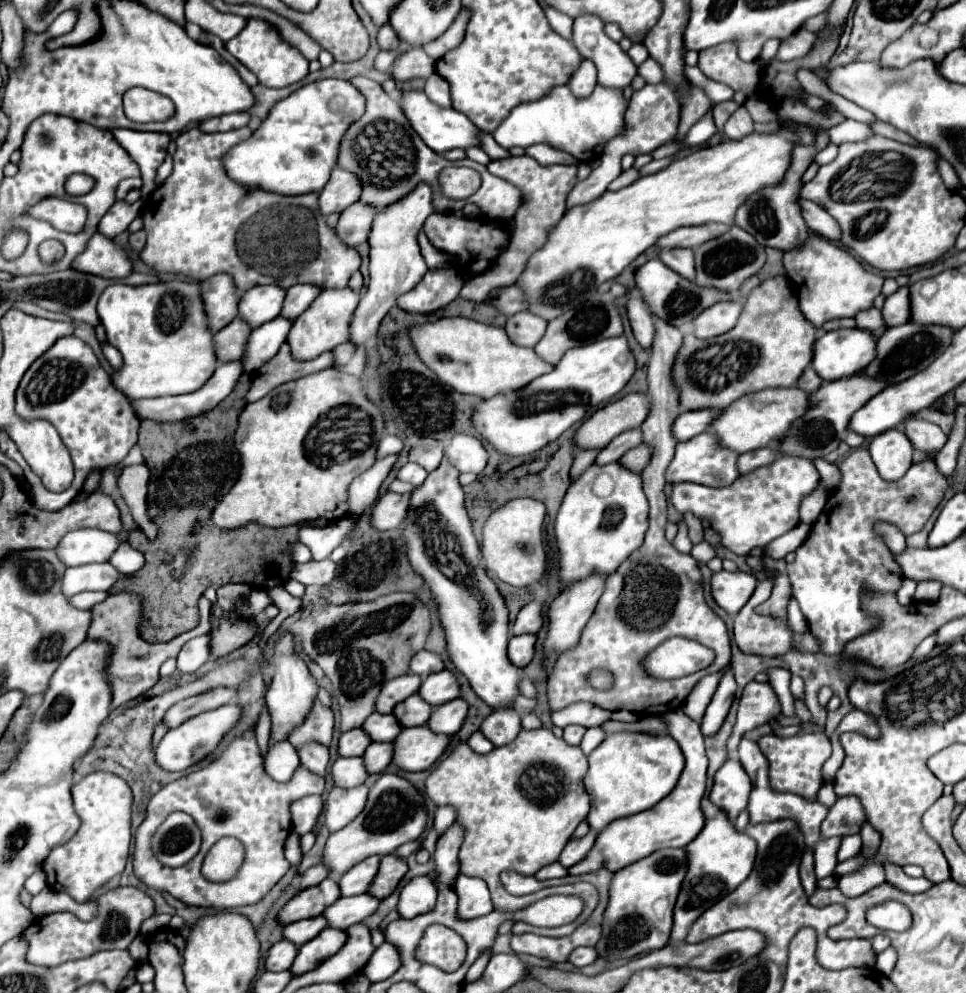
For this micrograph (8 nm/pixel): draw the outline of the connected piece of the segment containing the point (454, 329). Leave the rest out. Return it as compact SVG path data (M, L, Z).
M446 316L434 322L408 328L410 342L418 358L448 386L462 394L492 398L498 392L518 390L532 378L552 370L552 364L540 360L532 348L520 348L510 342L504 328L488 326L462 316Z

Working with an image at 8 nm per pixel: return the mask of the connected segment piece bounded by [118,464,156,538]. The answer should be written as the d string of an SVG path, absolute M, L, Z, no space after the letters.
M132 464L128 468L122 468L122 474L118 478L118 488L120 494L126 502L126 506L130 508L130 514L134 516L136 524L140 524L142 520L144 524L144 532L148 538L156 536L156 526L148 520L146 516L146 492L148 492L148 468L146 464Z

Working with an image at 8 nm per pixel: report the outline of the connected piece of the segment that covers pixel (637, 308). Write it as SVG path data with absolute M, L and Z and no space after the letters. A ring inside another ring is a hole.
M638 296L628 298L626 312L628 312L628 320L630 320L630 326L632 326L634 338L644 348L650 348L652 346L652 338L654 338L654 324L652 324L648 308L644 306L644 300L638 298Z

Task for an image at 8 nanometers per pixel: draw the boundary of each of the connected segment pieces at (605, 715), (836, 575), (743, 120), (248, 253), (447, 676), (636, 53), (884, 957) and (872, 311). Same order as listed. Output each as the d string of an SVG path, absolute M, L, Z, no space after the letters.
M574 702L572 706L552 712L552 722L554 726L560 726L560 728L566 728L570 724L592 728L610 720L610 714L612 714L610 710L600 710L600 706L592 706L590 702Z
M856 450L838 468L842 472L840 486L828 496L828 502L826 502L822 514L818 516L816 524L812 526L812 532L810 532L812 536L796 550L796 560L792 564L788 564L792 596L800 604L800 610L808 622L808 630L820 642L822 654L828 654L828 656L840 654L846 642L850 642L858 634L872 630L878 624L872 616L868 616L860 610L860 590L864 586L878 590L878 592L896 592L900 588L902 570L900 570L900 566L896 566L896 562L892 562L894 560L892 552L886 548L882 538L878 538L874 534L874 530L872 530L874 522L876 520L890 522L890 524L898 526L906 536L910 536L926 524L926 520L930 518L934 508L942 500L944 490L948 486L948 480L942 474L938 474L932 458L926 458L924 462L914 464L896 482L884 482L880 478L868 450Z
M738 106L738 110L730 116L730 120L726 122L724 126L724 132L730 140L736 140L736 138L742 138L746 134L752 134L754 132L754 122L750 118L750 112L746 110L746 106Z
M192 128L176 138L178 148L174 154L172 174L146 198L142 206L142 228L146 232L146 246L140 252L140 260L156 272L182 274L194 282L224 272L234 278L234 286L238 292L246 292L262 284L280 286L282 290L288 290L294 284L312 284L318 288L346 288L350 276L360 268L360 254L354 248L342 244L336 238L334 230L326 226L326 218L318 210L316 192L304 196L280 196L268 194L264 190L244 190L224 174L220 162L222 154L234 144L246 140L250 134L250 128L216 134L204 134Z
M442 670L442 672L430 674L428 678L422 680L418 696L424 698L434 708L434 706L440 706L440 704L446 704L446 702L458 698L460 696L458 690L460 690L458 680L448 670Z
M636 44L636 46L632 46L632 48L628 50L628 56L630 56L632 62L638 66L638 64L642 64L642 62L648 58L648 50L646 50L644 44Z
M888 948L888 950L884 950L884 952L880 952L880 954L878 954L876 970L880 970L882 974L886 974L886 976L888 976L888 974L892 972L894 964L896 964L896 952L894 952L892 948Z
M868 308L868 310L862 310L860 314L854 316L856 320L856 326L862 328L862 330L876 330L880 326L884 326L884 320L880 316L880 310L878 308Z

